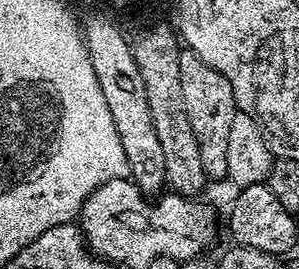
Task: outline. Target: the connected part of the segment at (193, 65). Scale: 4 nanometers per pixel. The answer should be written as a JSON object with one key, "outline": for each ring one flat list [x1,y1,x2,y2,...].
{"outline":[[184,56,180,60,182,74,182,108,186,108,186,120,194,128,194,140,198,140,198,152,202,155,202,168,209,179,227,179,226,151,230,140,230,124,237,114,234,92,230,80,195,56]]}

